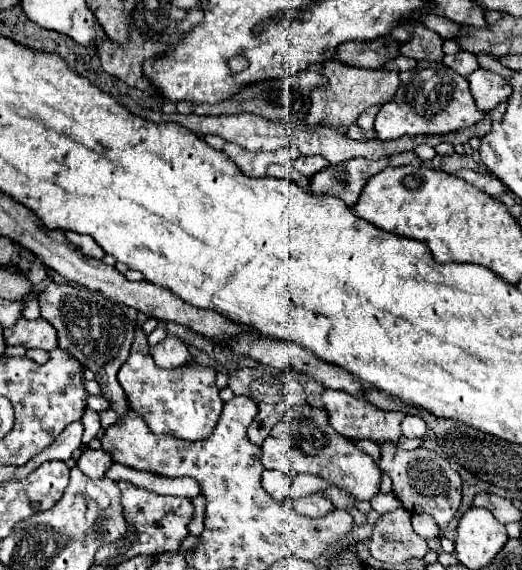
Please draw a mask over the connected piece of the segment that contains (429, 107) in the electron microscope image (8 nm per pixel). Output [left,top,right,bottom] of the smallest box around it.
[375,61,483,139]

